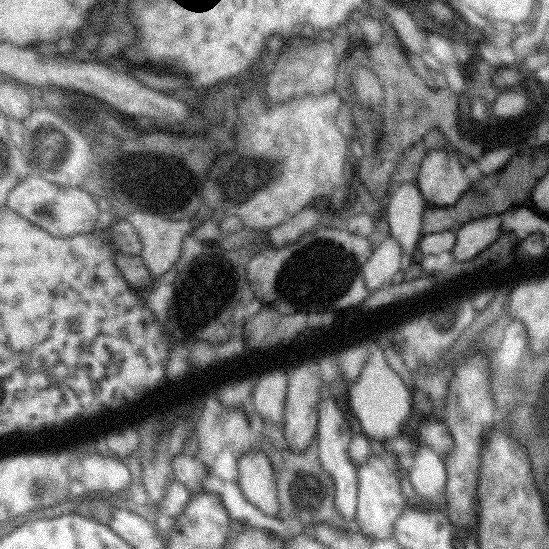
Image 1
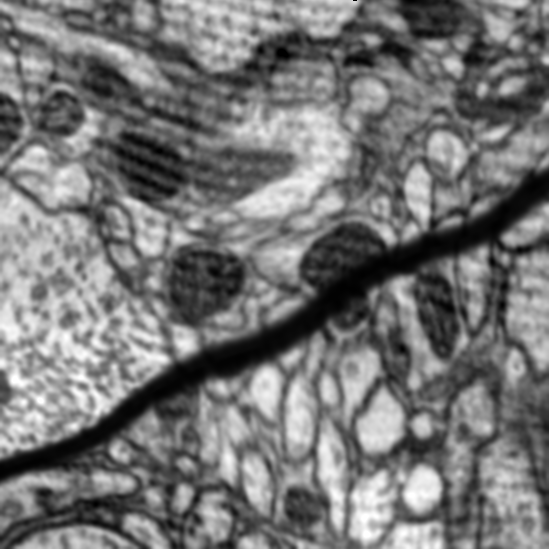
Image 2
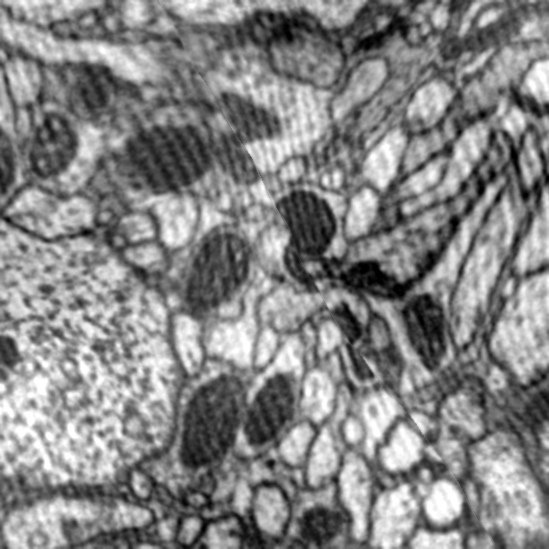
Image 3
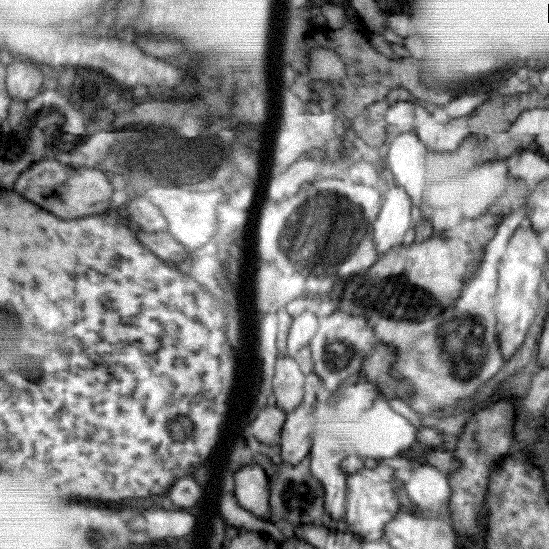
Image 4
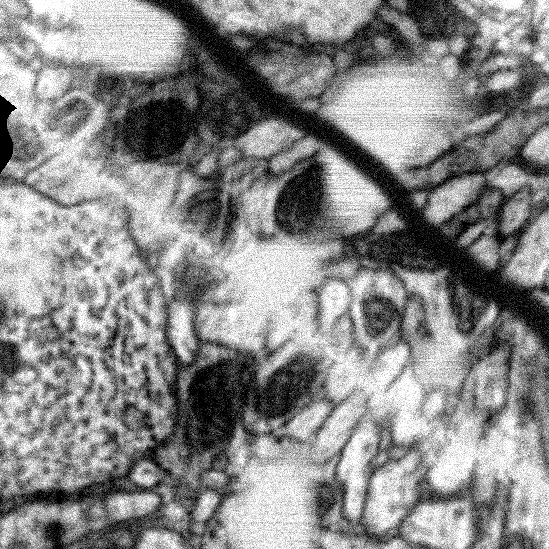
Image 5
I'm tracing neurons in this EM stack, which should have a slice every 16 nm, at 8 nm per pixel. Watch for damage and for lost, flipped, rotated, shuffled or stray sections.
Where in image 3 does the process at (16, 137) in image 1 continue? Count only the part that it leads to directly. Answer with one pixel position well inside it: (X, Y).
(23, 124)

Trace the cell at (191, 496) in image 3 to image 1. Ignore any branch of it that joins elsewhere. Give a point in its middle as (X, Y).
(189, 472)

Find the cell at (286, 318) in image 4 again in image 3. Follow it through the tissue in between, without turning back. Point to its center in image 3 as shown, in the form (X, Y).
(309, 331)

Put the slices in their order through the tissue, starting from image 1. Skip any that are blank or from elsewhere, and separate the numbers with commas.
1, 4, 5, 2, 3

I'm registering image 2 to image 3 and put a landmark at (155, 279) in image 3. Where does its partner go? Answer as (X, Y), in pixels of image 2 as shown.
(137, 285)

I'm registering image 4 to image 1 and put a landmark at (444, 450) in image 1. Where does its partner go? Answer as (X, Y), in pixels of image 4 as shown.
(450, 470)

